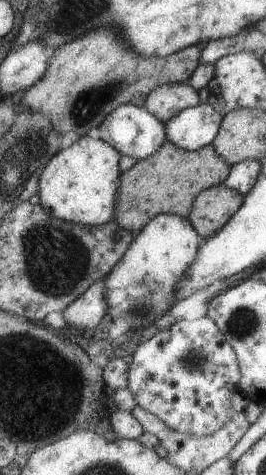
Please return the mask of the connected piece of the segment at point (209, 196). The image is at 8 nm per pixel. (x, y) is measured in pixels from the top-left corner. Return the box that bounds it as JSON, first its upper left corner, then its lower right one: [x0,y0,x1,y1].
[191,184,245,241]

